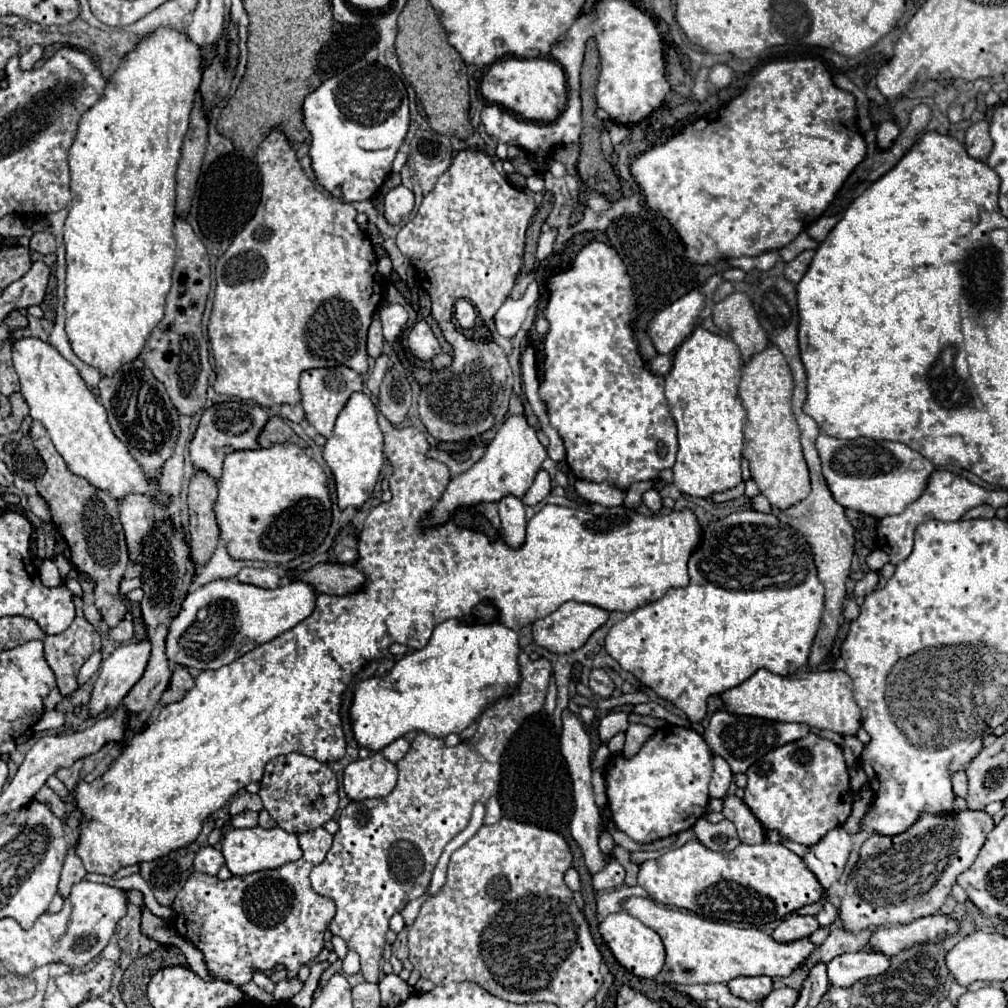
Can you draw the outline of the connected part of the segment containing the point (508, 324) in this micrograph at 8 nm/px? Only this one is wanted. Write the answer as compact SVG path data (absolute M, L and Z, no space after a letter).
M532 282L524 294L524 298L520 300L512 300L508 298L504 302L504 306L498 310L496 314L496 330L502 336L510 336L510 340L516 336L516 332L520 330L528 308L538 300L538 284Z

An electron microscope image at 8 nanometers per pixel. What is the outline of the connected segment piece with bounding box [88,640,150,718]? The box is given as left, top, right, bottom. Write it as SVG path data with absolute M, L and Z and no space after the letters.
M142 640L136 644L118 646L104 662L102 672L94 684L88 714L96 718L108 708L116 708L128 690L140 680L144 674L144 664L150 656L150 642Z

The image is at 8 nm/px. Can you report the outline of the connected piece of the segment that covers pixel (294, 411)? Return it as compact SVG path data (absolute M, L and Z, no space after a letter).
M284 404L280 416L282 416L282 418L288 418L288 420L292 420L292 422L302 422L302 420L304 420L304 410L302 410L300 404L296 404L296 406Z

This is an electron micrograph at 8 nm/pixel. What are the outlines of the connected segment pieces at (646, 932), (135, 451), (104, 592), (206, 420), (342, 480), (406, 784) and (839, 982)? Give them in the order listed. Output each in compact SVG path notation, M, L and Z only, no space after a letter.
M628 912L610 914L600 924L600 934L602 934L604 942L608 944L608 948L612 950L612 954L616 956L616 960L626 970L630 970L632 974L636 974L640 978L656 978L656 974L662 970L662 966L664 966L664 944L662 944L662 938L658 936L656 930L652 930L646 924L642 924L638 918L630 916Z
M136 358L122 364L114 376L104 376L98 384L98 396L108 412L114 436L126 444L132 458L140 464L148 480L156 480L166 460L174 454L180 434L180 414L174 408L164 384L146 364Z
M38 420L32 422L30 436L34 440L34 448L40 452L46 464L46 474L40 480L36 480L36 490L50 506L52 520L70 546L72 564L78 566L78 570L84 570L96 582L96 608L100 610L104 622L110 628L114 628L126 614L124 600L118 592L118 584L128 566L126 538L118 520L118 500L106 490L92 486L86 478L72 474L64 458L56 452L46 428Z
M230 400L230 402L220 402L210 406L196 428L196 434L190 444L190 458L192 464L198 470L208 472L214 478L220 478L222 474L222 462L224 456L232 450L248 450L248 448L258 448L256 446L256 434L260 434L260 426L268 420L268 412L260 408L258 404L246 404L240 400Z
M356 392L350 396L346 408L338 414L334 436L324 446L324 460L328 468L332 470L334 482L336 482L336 496L338 496L338 508L362 508L364 502L372 496L372 490L378 482L384 454L382 454L382 432L376 422L376 408L372 398L368 398L362 392Z
M522 650L518 656L520 664L520 676L522 682L508 694L498 698L477 723L475 736L460 742L454 748L448 748L444 744L444 738L430 738L428 734L420 732L408 750L408 754L396 764L400 770L396 788L376 800L360 800L350 802L342 814L340 814L340 830L334 834L334 844L326 856L326 860L316 866L310 872L310 882L314 892L326 894L336 902L336 916L330 924L332 934L346 940L348 948L356 950L360 954L362 962L362 974L366 982L378 982L380 980L380 960L382 960L382 948L384 948L384 936L388 932L388 922L394 914L402 912L404 906L416 898L420 898L428 884L430 876L438 864L438 858L444 850L444 846L468 826L472 806L478 800L488 800L498 792L500 782L500 756L504 752L504 744L508 744L512 732L518 730L520 722L544 708L544 696L548 688L548 680L552 674L551 662L545 658L530 660L528 654Z
M862 950L854 954L842 954L828 964L828 978L832 986L852 986L862 978L884 974L890 964L892 958L882 952Z

